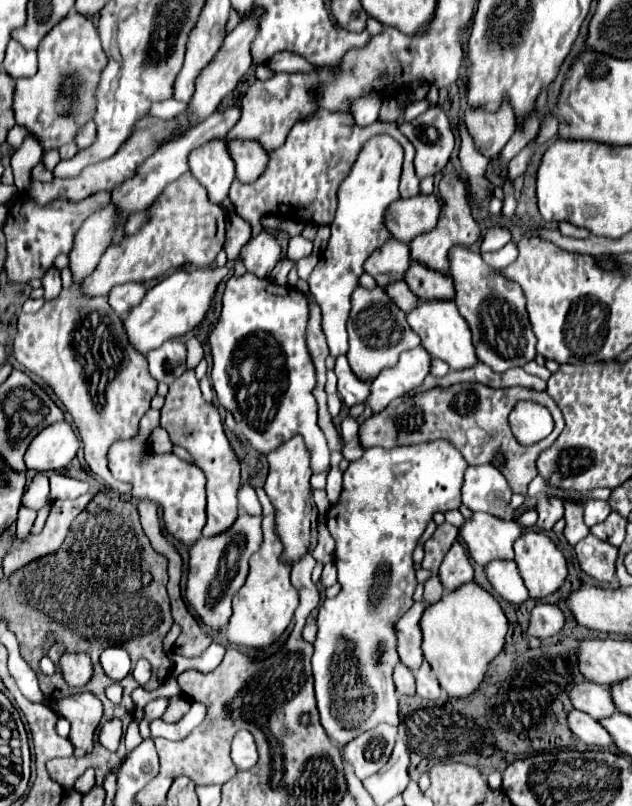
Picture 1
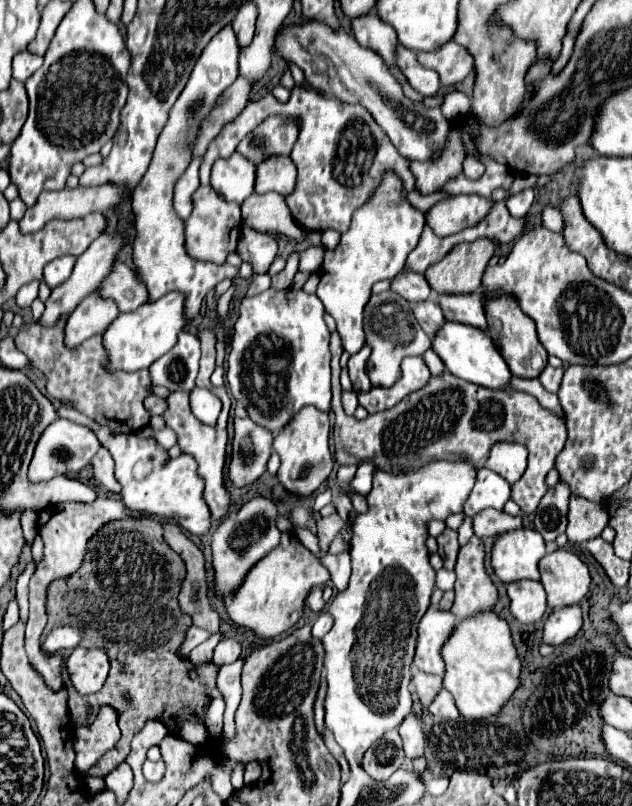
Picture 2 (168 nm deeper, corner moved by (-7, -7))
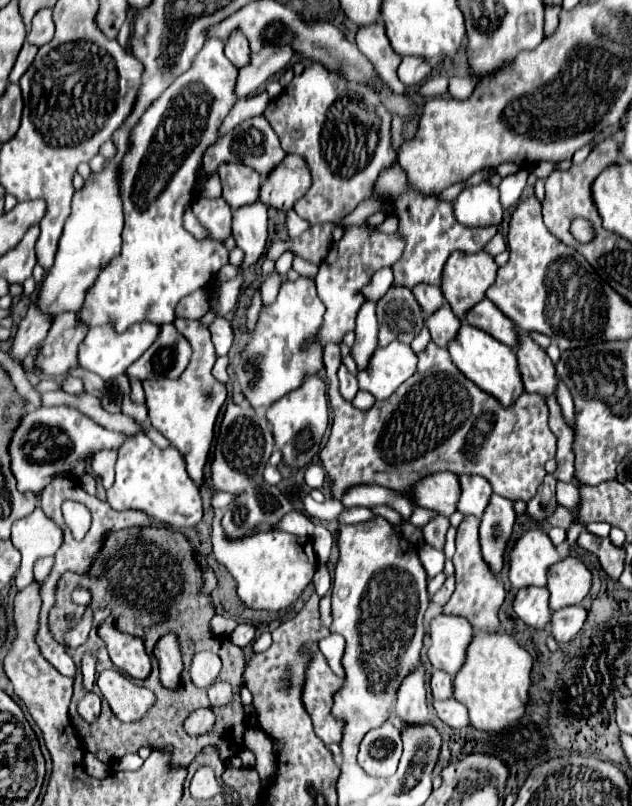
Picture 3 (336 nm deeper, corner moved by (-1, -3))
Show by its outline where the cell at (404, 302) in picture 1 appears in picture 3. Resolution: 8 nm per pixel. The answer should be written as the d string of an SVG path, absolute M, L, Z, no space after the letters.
M445 304L441 310L437 310L433 316L425 320L431 338L437 346L449 346L449 342L457 336L457 328L461 326L461 320L453 314L449 304Z

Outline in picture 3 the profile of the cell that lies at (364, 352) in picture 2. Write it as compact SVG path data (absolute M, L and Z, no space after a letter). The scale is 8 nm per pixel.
M365 300L357 314L357 328L355 328L355 344L351 348L351 354L355 362L359 364L359 370L367 366L369 358L373 356L377 348L377 334L379 334L379 324L377 324L377 312L375 312L375 302Z

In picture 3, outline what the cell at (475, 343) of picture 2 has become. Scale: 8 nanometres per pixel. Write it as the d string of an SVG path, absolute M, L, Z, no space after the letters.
M463 324L459 328L457 338L453 340L453 344L449 344L449 354L451 354L451 360L457 364L457 368L471 382L475 382L483 392L497 398L501 402L501 406L511 406L525 390L515 352L509 346L497 342L493 336L489 336L487 332L475 328L475 326Z

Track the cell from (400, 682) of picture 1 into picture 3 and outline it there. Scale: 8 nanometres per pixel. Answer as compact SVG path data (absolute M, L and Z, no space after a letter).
M441 670L433 672L431 678L431 690L433 690L433 698L435 700L449 700L453 698L453 676Z

